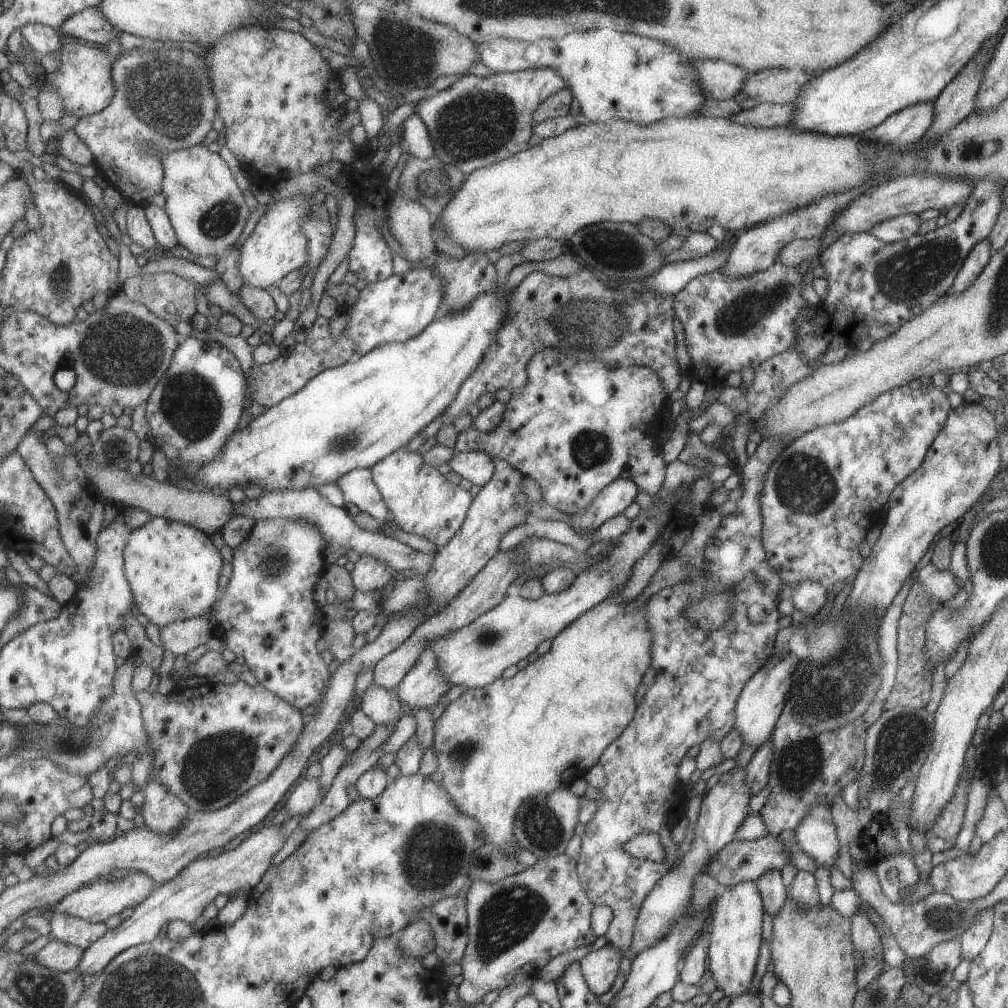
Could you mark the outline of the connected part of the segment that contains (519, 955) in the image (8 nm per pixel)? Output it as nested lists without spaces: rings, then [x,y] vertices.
[[[563,853],[537,859],[529,867],[521,867],[519,872],[498,881],[473,879],[469,882],[465,895],[466,945],[459,962],[462,981],[457,987],[457,996],[463,1003],[474,1005],[481,1002],[483,995],[491,990],[501,991],[517,973],[525,969],[529,970],[534,980],[552,958],[590,945],[596,939],[589,916],[593,904],[579,884],[575,865],[576,860]]]

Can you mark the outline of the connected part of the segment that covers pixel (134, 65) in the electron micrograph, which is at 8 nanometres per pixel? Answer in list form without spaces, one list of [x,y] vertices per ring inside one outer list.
[[[139,47],[123,49],[122,53],[114,58],[111,67],[114,95],[111,102],[98,113],[79,118],[72,129],[91,151],[98,174],[101,174],[109,185],[115,186],[127,205],[143,208],[153,194],[162,192],[164,172],[160,159],[161,151],[178,151],[198,145],[211,130],[211,123],[217,114],[207,76],[208,69],[191,51],[183,52],[173,48],[153,51]]]

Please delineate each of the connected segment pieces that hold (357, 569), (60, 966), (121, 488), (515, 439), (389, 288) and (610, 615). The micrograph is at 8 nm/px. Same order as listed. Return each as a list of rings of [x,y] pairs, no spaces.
[[[358,555],[350,571],[353,586],[362,593],[382,589],[389,579],[395,579],[397,574],[398,571],[393,567],[388,567],[384,562],[369,555]]]
[[[55,938],[49,940],[33,955],[37,961],[54,971],[65,972],[76,969],[84,950]]]
[[[83,447],[81,450],[71,454],[78,460],[78,465],[83,469],[86,477],[93,483],[97,492],[109,497],[115,506],[123,508],[141,508],[148,512],[152,517],[163,517],[170,521],[179,521],[180,523],[193,526],[197,530],[204,532],[208,537],[214,532],[219,533],[223,525],[231,519],[232,503],[226,495],[215,495],[207,492],[192,492],[187,489],[181,489],[172,482],[166,480],[164,483],[156,482],[150,474],[141,474],[133,477],[126,469],[117,467],[98,467],[91,462],[89,448]]]
[[[547,347],[528,360],[526,373],[526,385],[510,391],[511,397],[504,404],[500,423],[487,432],[478,431],[472,424],[459,431],[454,444],[455,452],[484,452],[492,459],[507,462],[524,477],[535,480],[541,487],[542,499],[566,516],[584,511],[592,498],[613,482],[621,470],[629,472],[629,479],[638,490],[648,495],[659,493],[667,464],[654,436],[653,422],[667,404],[668,396],[654,370],[635,365],[617,370],[593,357],[573,361],[564,353]]]
[[[426,267],[409,269],[399,274],[391,274],[376,283],[368,283],[365,288],[358,292],[352,306],[343,308],[347,316],[343,333],[354,342],[355,357],[364,355],[376,346],[385,343],[402,343],[417,336],[440,314],[439,306],[443,293],[444,283],[440,282],[440,275],[433,275],[432,270]]]
[[[621,592],[609,595],[583,614],[580,614],[571,624],[568,624],[551,640],[547,652],[538,656],[533,663],[524,663],[511,678],[497,677],[493,682],[482,687],[465,689],[456,699],[452,700],[434,721],[432,749],[436,754],[437,771],[441,773],[440,783],[453,799],[455,806],[468,817],[474,818],[480,826],[487,843],[493,843],[498,849],[513,857],[513,821],[517,807],[537,793],[548,793],[571,784],[573,779],[583,775],[586,769],[598,762],[599,755],[605,747],[621,734],[621,731],[633,718],[635,710],[635,692],[641,684],[643,674],[651,666],[650,647],[652,634],[646,619],[646,602],[639,604],[636,598],[623,600]]]

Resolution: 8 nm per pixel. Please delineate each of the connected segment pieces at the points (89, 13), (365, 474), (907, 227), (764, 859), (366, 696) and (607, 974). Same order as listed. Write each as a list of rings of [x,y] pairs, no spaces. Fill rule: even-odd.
[[[84,8],[81,12],[66,18],[60,26],[64,40],[79,38],[105,49],[111,39],[118,42],[119,32],[105,20],[100,8]]]
[[[370,469],[350,470],[329,484],[334,484],[341,491],[345,503],[351,503],[361,512],[367,512],[379,526],[389,518],[389,512],[373,482]]]
[[[907,213],[884,220],[868,232],[884,243],[905,241],[919,230],[920,221],[915,213]]]
[[[771,834],[752,841],[729,841],[715,853],[704,866],[704,872],[716,879],[716,882],[725,888],[743,881],[754,881],[761,873],[771,869],[779,872],[783,864],[788,863],[782,850],[782,844]]]
[[[371,683],[359,698],[360,709],[376,724],[394,724],[401,714],[400,700],[395,689],[386,689]]]
[[[607,942],[600,949],[589,951],[578,960],[583,980],[595,996],[611,988],[622,958],[619,949]]]

